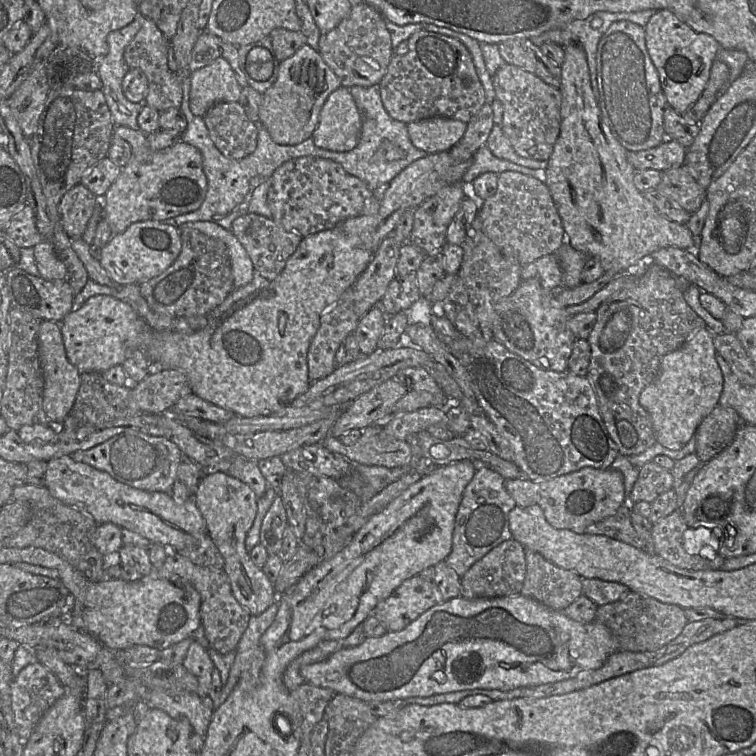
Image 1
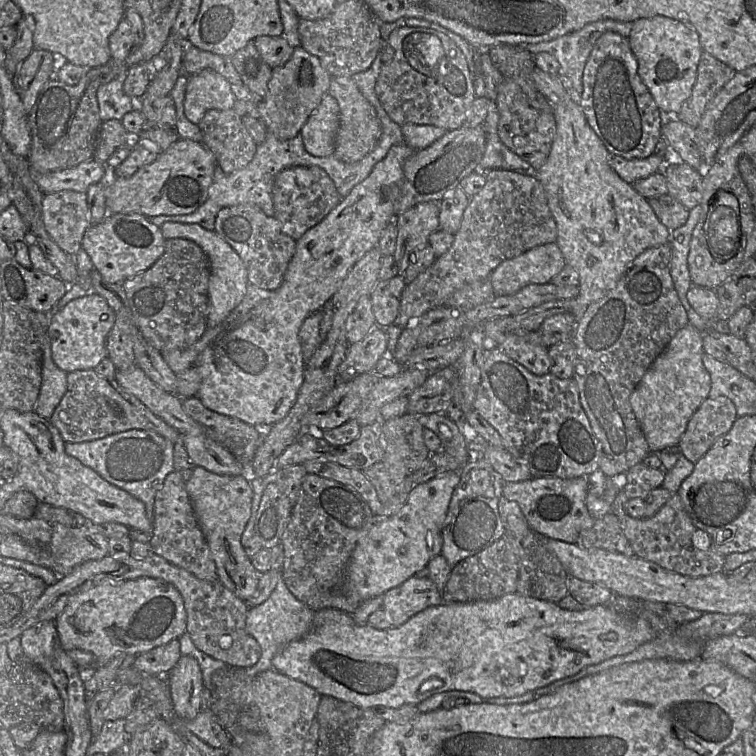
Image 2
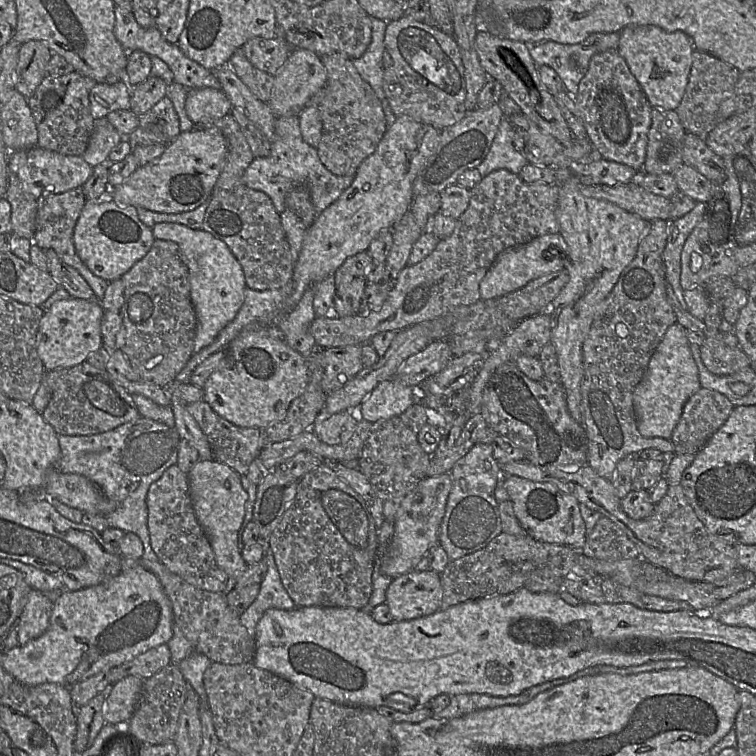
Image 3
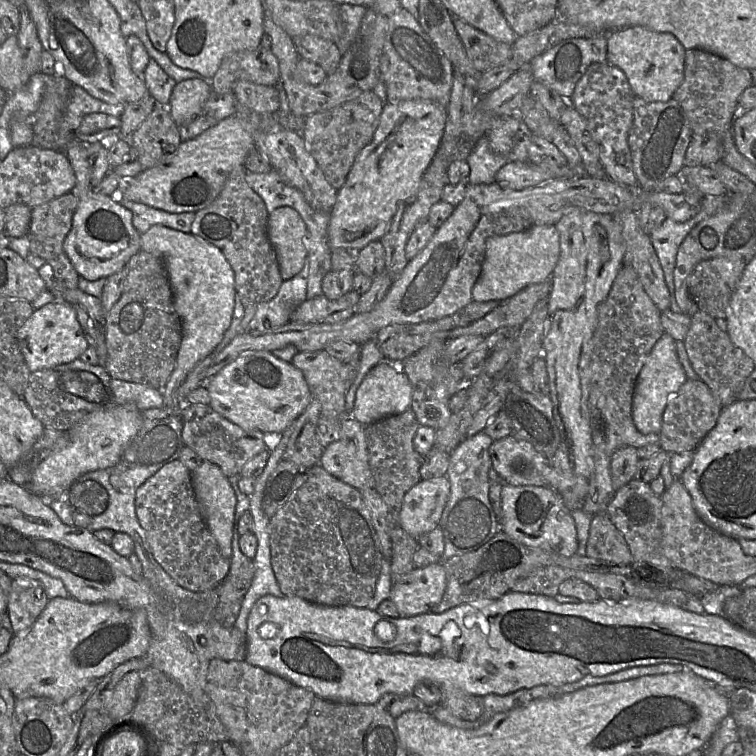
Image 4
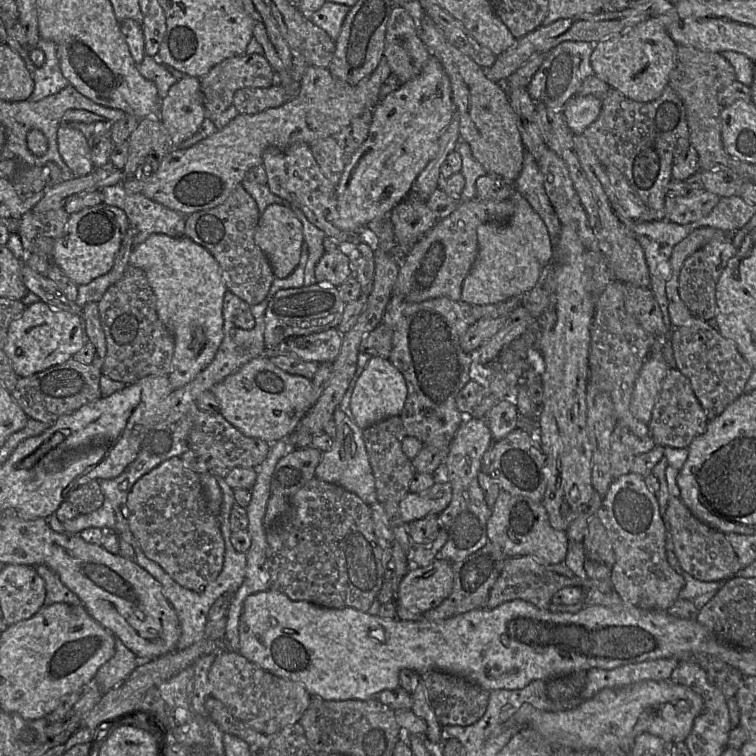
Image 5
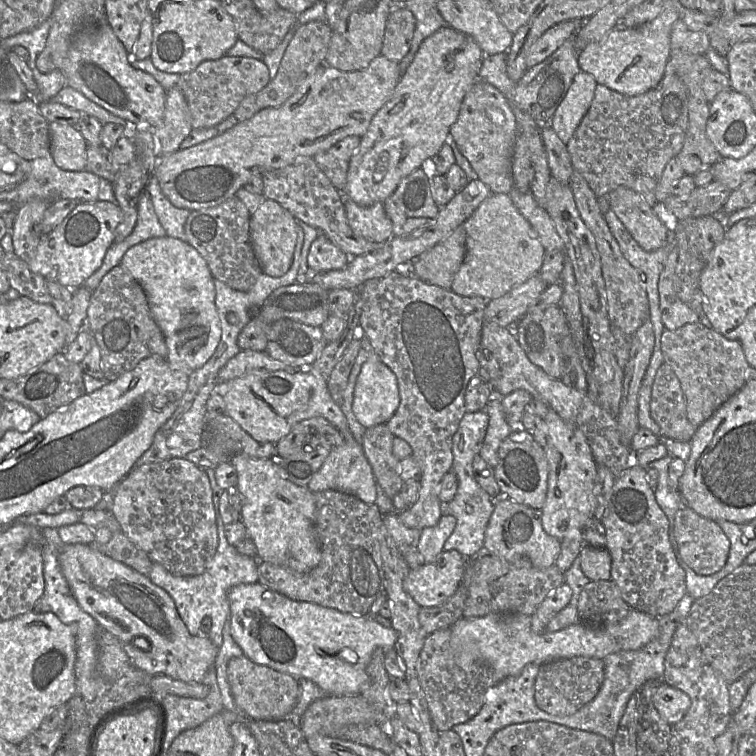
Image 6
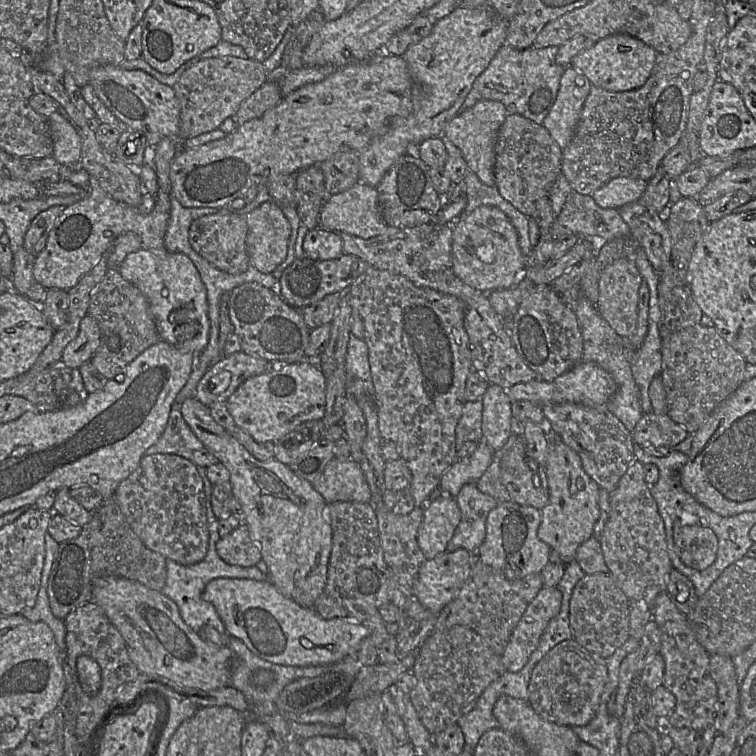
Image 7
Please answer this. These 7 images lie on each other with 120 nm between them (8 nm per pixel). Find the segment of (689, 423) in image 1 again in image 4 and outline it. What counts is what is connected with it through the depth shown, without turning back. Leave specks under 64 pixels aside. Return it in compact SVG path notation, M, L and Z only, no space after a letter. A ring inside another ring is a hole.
M664 333L652 348L635 384L632 418L639 432L659 434L662 415L669 399L678 392L687 379L677 355L676 340L671 335Z

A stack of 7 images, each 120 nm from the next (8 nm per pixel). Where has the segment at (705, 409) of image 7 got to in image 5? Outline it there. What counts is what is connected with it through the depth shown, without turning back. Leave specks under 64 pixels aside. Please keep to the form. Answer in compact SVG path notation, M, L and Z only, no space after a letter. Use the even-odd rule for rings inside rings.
M693 316L683 326L672 329L669 339L676 368L689 379L709 421L719 416L744 393L745 385L754 369L739 353L735 344L724 338L707 321Z

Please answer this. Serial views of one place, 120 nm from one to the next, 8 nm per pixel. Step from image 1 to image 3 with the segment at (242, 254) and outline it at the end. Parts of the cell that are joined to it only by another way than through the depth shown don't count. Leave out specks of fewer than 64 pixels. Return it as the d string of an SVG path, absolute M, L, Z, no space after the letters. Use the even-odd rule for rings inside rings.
M171 222L157 223L152 228L155 240L168 240L178 244L184 263L188 267L191 301L197 316L194 354L210 345L237 315L244 302L246 287L243 269L225 242L203 229L192 229Z

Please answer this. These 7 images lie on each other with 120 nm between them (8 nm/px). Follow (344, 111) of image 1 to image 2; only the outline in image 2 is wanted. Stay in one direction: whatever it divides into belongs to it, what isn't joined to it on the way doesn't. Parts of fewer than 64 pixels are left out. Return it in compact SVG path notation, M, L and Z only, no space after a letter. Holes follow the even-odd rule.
M326 94L301 129L305 150L316 157L333 155L338 128L338 103Z

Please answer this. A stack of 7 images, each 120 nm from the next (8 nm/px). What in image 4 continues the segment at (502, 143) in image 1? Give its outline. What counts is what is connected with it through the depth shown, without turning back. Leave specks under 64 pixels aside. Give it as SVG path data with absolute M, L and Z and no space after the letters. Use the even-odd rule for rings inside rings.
M486 137L481 138L467 158L470 174L467 184L491 184L495 182L496 173L510 162L510 155L495 153Z

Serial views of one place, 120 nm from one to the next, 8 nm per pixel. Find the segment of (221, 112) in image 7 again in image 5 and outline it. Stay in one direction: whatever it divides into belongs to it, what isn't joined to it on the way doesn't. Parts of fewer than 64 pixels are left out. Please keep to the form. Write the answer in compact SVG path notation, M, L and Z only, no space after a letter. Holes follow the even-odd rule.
M245 53L227 58L213 66L206 75L200 78L205 118L207 118L207 114L218 114L225 111L233 104L235 92L241 88L268 88L276 83L275 71L264 55Z

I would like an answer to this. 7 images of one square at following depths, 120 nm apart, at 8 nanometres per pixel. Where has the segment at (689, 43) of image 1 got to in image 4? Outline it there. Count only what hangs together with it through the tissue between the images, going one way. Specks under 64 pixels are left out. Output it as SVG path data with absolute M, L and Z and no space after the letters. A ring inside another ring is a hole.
M643 26L607 32L607 62L625 73L635 95L646 102L667 102L673 97L684 79L685 50L680 41L669 32L656 32Z

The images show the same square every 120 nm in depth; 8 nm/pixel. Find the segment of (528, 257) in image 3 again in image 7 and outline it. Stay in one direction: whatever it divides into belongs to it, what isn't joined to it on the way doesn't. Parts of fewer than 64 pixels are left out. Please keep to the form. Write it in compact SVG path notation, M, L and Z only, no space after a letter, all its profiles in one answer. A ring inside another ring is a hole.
M481 205L464 214L452 225L452 262L454 274L465 284L484 293L514 287L527 266L518 241L518 234L499 208Z

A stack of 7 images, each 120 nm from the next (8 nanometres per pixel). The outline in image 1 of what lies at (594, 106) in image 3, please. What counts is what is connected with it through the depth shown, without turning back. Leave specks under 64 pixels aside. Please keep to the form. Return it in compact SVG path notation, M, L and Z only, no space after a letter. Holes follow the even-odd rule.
M628 21L614 22L598 43L596 69L601 118L614 138L627 152L661 145L666 139L664 112L669 106L646 48L644 28Z

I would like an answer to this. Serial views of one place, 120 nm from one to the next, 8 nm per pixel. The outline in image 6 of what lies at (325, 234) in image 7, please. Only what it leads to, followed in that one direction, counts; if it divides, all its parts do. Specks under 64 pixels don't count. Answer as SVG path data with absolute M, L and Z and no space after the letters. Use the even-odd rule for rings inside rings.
M320 233L311 244L308 265L313 273L322 273L343 269L352 258Z

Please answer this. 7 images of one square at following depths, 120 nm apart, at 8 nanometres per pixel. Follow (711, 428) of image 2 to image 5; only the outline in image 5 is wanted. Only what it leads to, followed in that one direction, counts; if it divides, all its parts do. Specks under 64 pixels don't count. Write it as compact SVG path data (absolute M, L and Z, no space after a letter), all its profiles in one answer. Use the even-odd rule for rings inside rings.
M669 368L649 422L650 436L661 447L688 448L709 423L707 415L695 396L690 381L677 368Z

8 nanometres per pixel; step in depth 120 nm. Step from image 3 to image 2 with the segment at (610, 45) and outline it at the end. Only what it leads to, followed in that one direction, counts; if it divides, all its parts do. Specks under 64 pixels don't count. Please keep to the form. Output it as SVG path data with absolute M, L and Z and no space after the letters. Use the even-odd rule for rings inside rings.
M603 19L603 20L598 20L596 22L592 22L590 24L587 24L584 26L582 29L562 35L560 37L557 37L553 40L550 41L545 41L545 42L539 42L535 44L530 44L530 45L518 45L518 46L524 46L527 48L527 50L535 56L536 54L539 54L541 52L548 52L551 55L553 55L557 61L559 62L561 66L561 71L560 71L560 76L566 81L566 88L567 90L572 94L572 98L575 101L579 102L579 97L583 89L583 73L584 69L586 67L587 61L589 59L589 56L597 42L597 40L606 32L612 31L620 34L623 37L629 37L631 29L632 29L633 22L623 22L623 21L618 21L614 19Z

